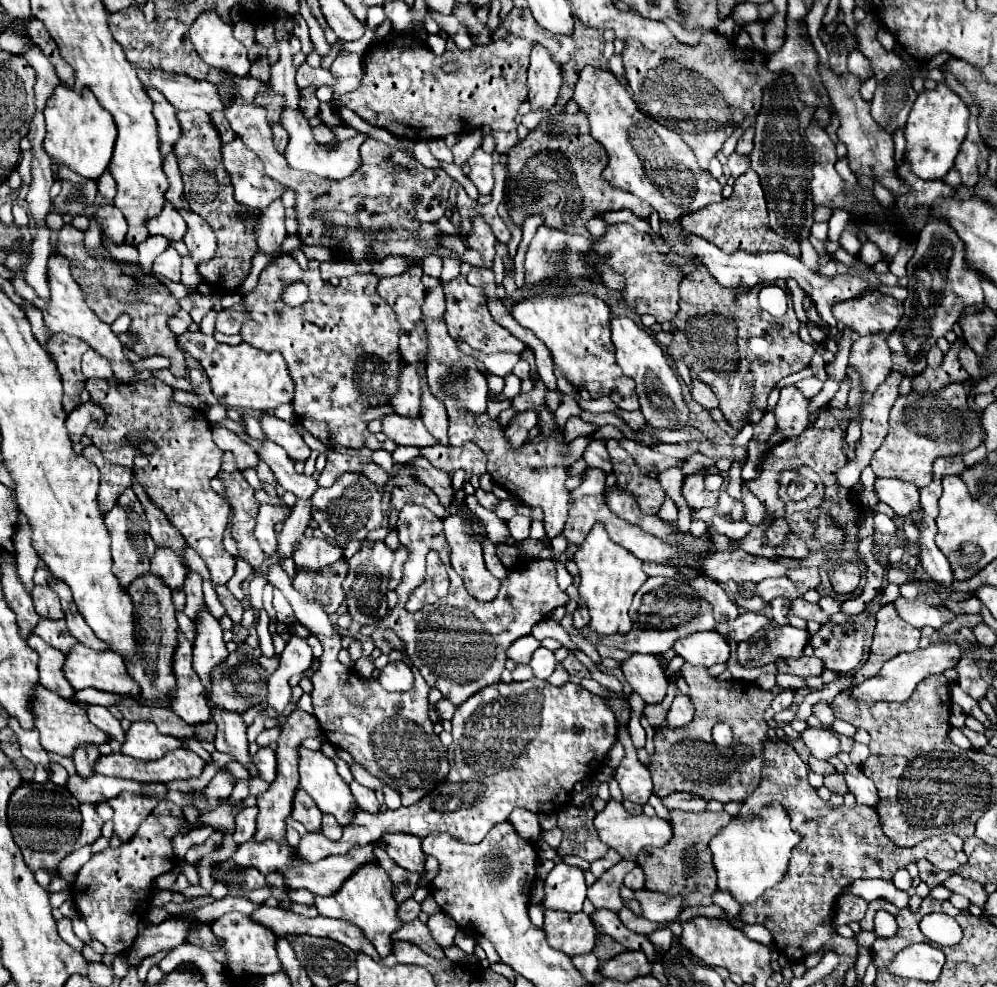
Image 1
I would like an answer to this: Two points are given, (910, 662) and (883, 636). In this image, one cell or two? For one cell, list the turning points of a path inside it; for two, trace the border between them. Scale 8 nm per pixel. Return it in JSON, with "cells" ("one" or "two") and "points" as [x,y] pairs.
{"cells":"two","points":[[856,686],[868,679],[872,679],[882,669],[882,665],[892,657],[897,657],[900,653],[912,652],[919,648]]}

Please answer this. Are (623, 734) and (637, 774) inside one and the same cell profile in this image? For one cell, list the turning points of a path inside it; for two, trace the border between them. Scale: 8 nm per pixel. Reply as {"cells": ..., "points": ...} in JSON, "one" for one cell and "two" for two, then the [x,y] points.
{"cells":"one","points":[[631,754]]}

